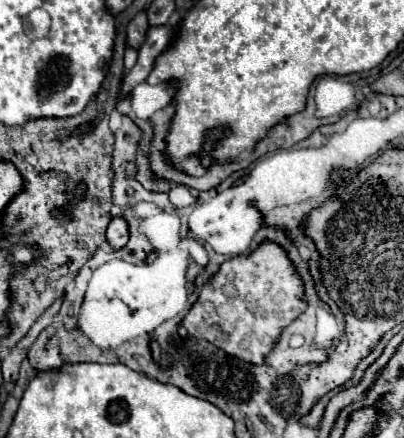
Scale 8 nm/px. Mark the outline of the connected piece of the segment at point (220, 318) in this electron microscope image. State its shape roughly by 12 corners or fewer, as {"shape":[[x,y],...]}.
{"shape":[[266,239],[202,287],[180,327],[260,365],[304,311]]}

